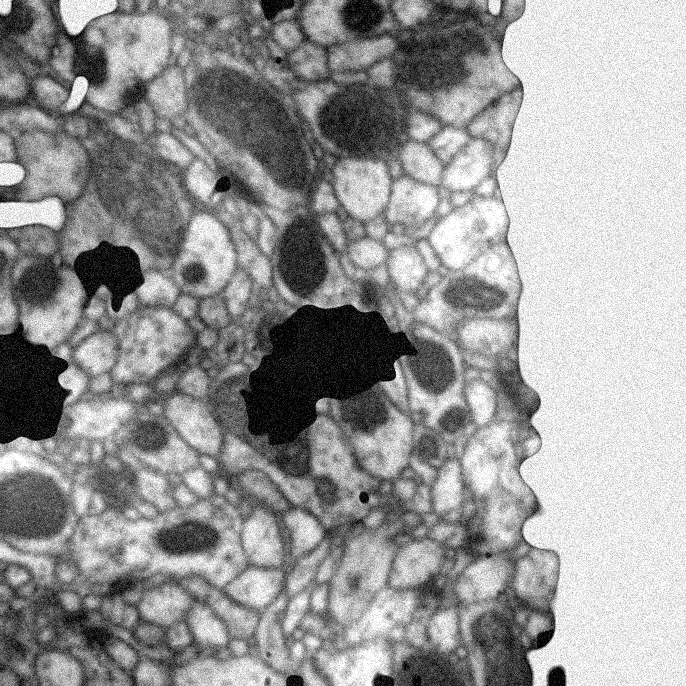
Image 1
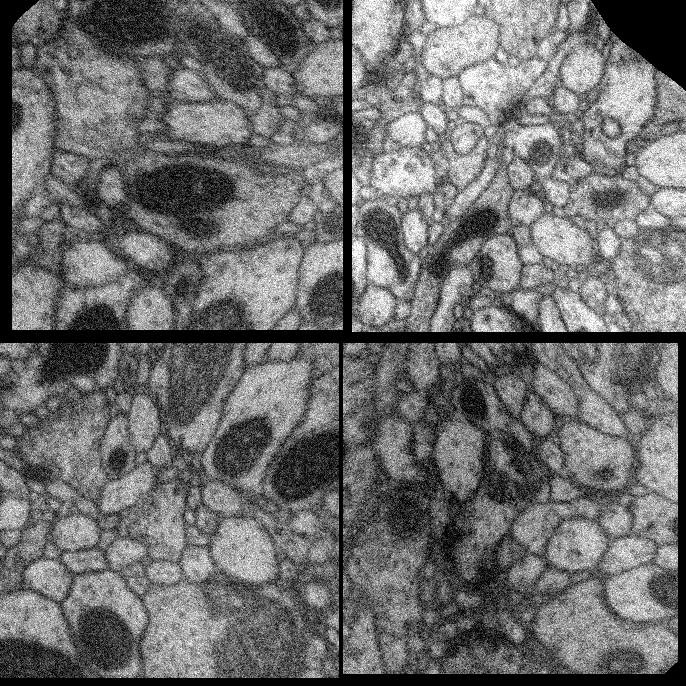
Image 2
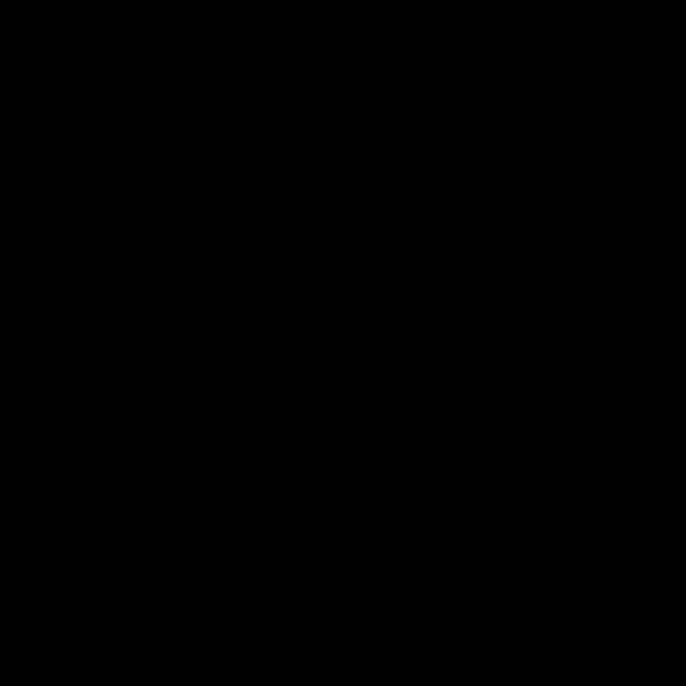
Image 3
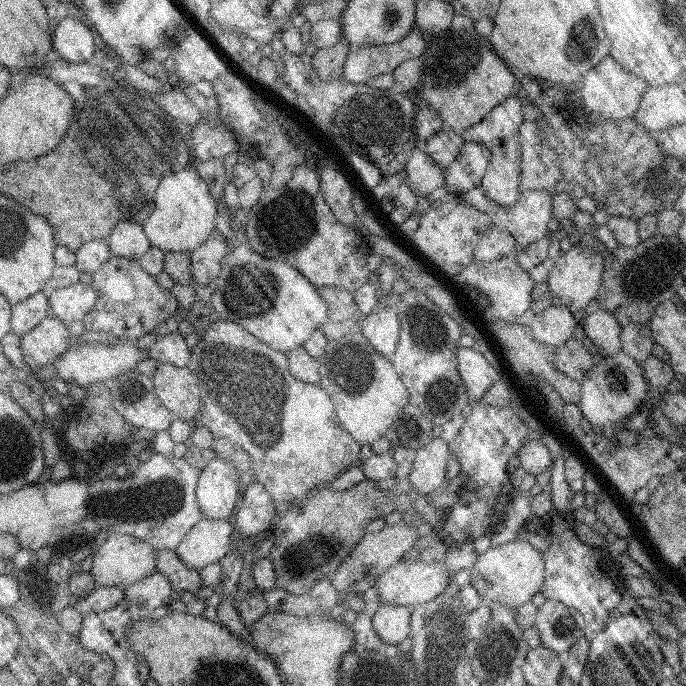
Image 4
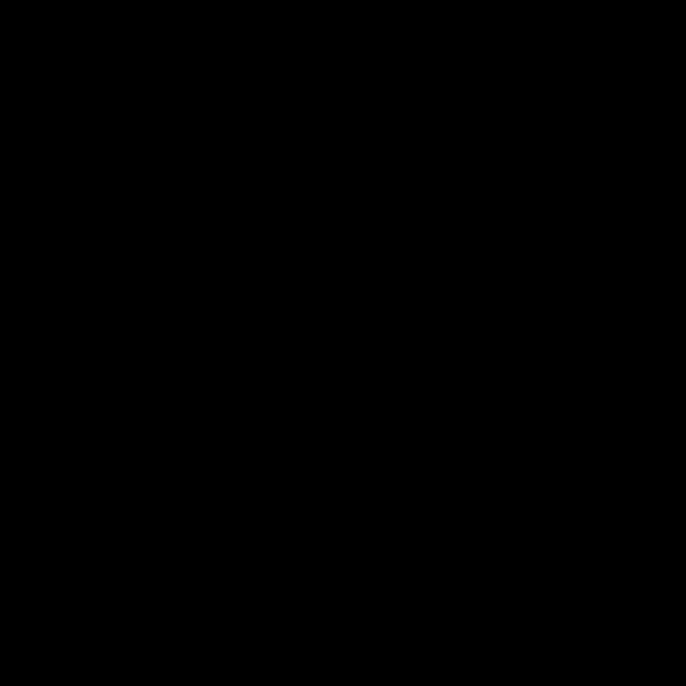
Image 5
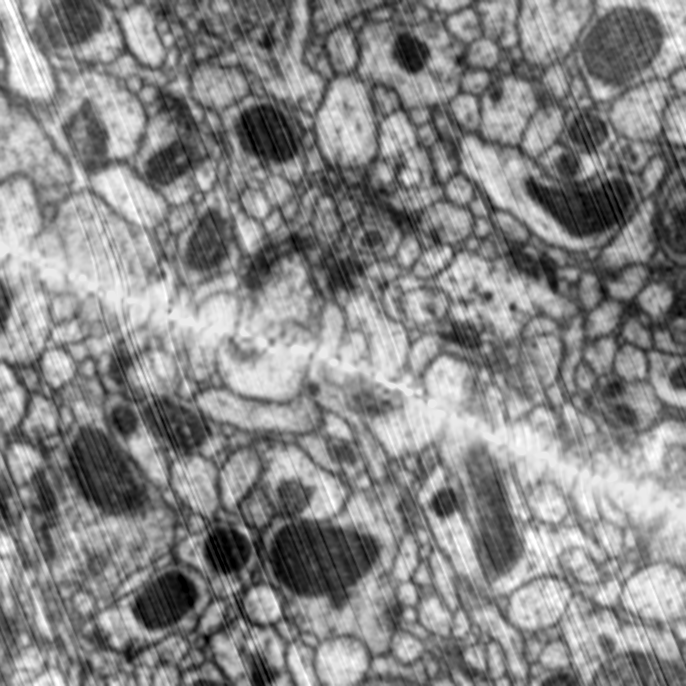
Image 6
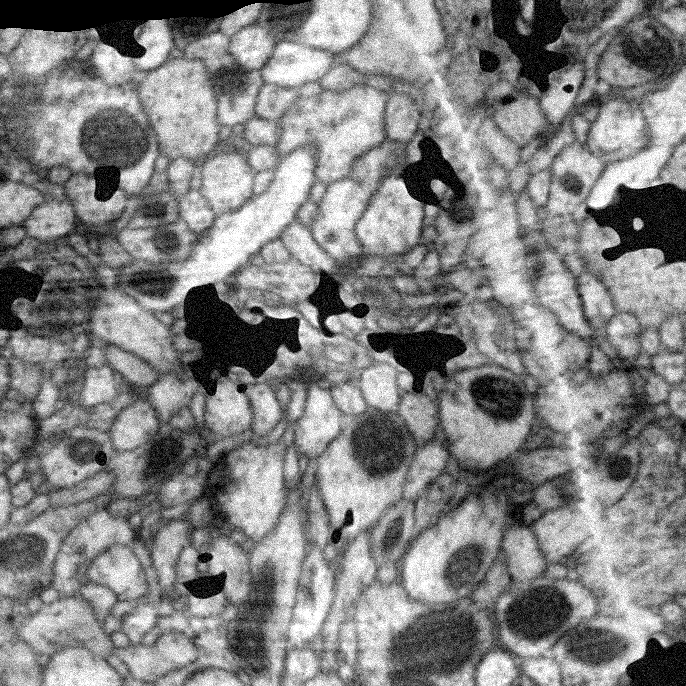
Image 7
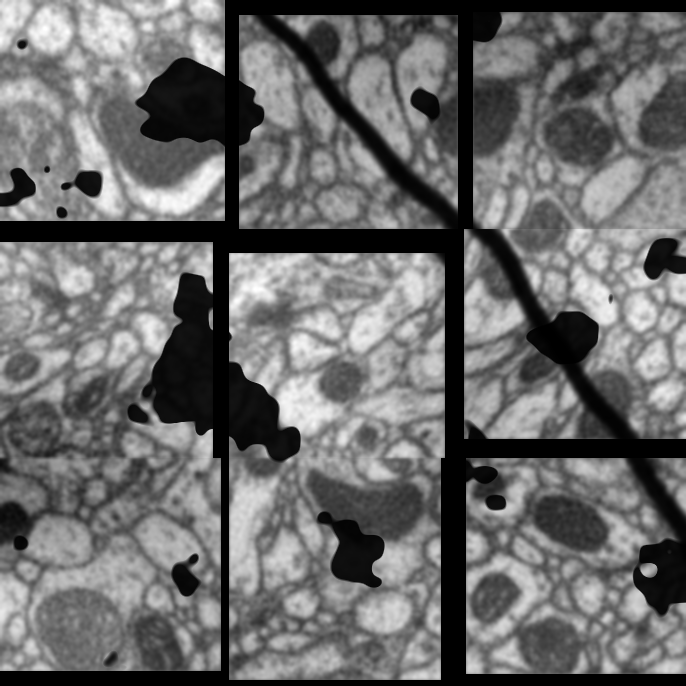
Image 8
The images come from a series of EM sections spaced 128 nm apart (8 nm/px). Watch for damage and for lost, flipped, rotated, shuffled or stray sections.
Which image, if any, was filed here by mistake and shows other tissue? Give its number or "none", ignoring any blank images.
none

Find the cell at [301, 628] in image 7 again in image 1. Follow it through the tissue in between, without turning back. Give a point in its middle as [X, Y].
[446, 490]

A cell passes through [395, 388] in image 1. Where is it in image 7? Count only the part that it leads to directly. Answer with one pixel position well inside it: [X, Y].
[379, 388]

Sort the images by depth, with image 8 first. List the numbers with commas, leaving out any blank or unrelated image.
8, 6, 7, 2, 4, 1

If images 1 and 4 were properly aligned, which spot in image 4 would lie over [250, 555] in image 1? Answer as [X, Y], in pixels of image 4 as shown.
[199, 513]

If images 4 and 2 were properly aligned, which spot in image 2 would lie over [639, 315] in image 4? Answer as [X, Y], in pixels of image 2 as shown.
[579, 178]

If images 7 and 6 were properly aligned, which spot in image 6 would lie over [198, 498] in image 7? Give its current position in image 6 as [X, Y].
[573, 440]

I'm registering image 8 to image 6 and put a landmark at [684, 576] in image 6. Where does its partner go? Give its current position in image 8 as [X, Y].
[25, 524]

